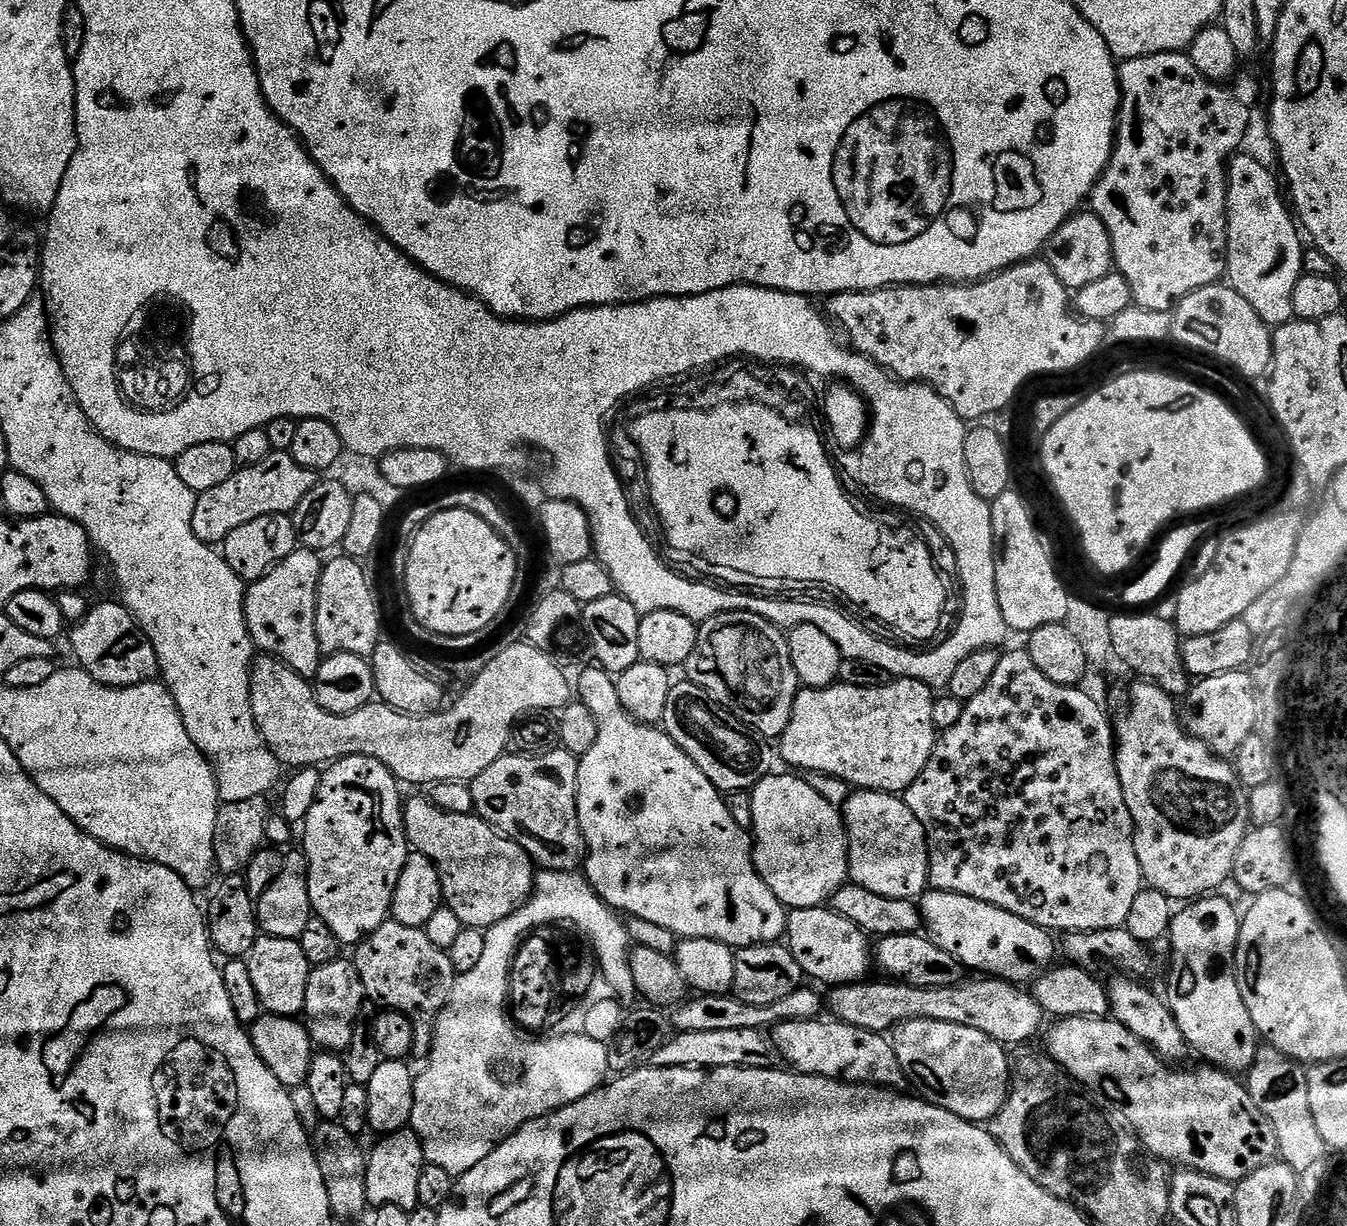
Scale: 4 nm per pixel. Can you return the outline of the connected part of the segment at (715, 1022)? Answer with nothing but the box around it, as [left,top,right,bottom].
[670,986,826,1032]

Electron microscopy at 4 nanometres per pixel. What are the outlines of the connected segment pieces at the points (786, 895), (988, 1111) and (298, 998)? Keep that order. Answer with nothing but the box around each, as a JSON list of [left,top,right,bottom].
[[750,774,850,910],[890,1020,1010,1122],[246,935,314,1017]]

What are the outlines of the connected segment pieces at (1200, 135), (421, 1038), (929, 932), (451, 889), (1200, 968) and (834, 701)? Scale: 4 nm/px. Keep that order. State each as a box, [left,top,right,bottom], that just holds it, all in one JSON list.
[[1090,52,1260,313],[354,918,458,1058],[918,890,1058,986],[403,795,538,929],[1166,894,1258,1074],[778,679,938,794]]

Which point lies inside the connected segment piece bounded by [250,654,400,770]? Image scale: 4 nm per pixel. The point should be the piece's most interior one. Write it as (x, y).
(298, 732)

